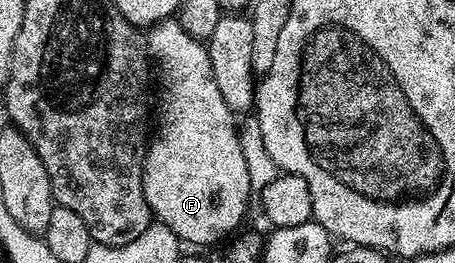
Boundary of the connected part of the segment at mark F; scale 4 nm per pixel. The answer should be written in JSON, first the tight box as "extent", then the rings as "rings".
{"extent":[143,18,251,244],"rings":[[[170,18],[160,20],[159,23],[152,25],[147,32],[147,52],[151,57],[152,63],[161,67],[161,113],[155,116],[155,135],[148,141],[147,151],[145,154],[145,165],[143,166],[143,194],[147,198],[147,206],[150,213],[160,223],[169,227],[177,239],[189,244],[213,244],[216,240],[224,238],[228,232],[236,233],[237,227],[241,224],[241,219],[245,216],[245,211],[249,208],[249,195],[251,189],[249,179],[247,178],[247,162],[243,159],[243,146],[239,146],[239,124],[235,119],[235,114],[223,102],[223,94],[219,94],[219,86],[215,86],[215,74],[211,70],[211,58],[209,49],[202,41],[197,40],[187,30],[183,30],[180,19]]]}

